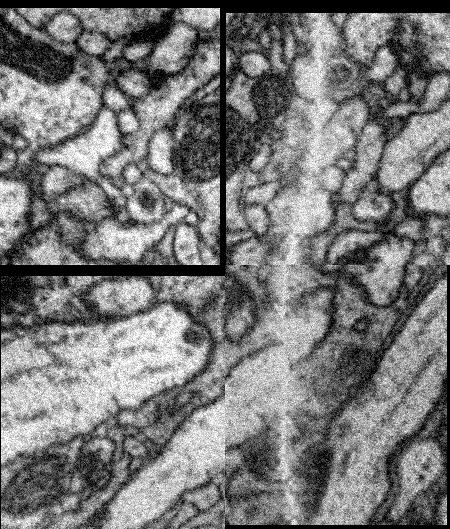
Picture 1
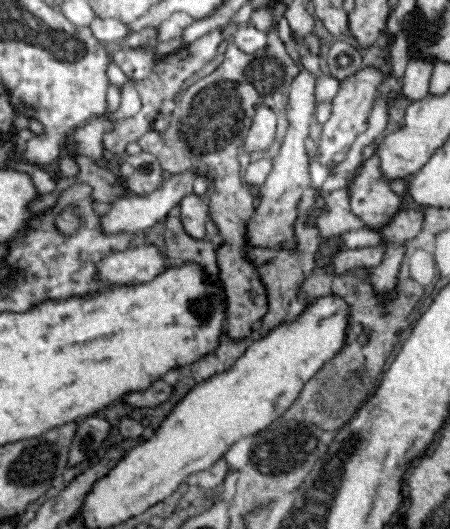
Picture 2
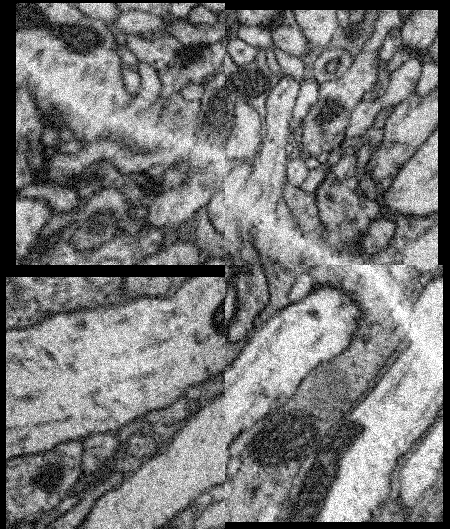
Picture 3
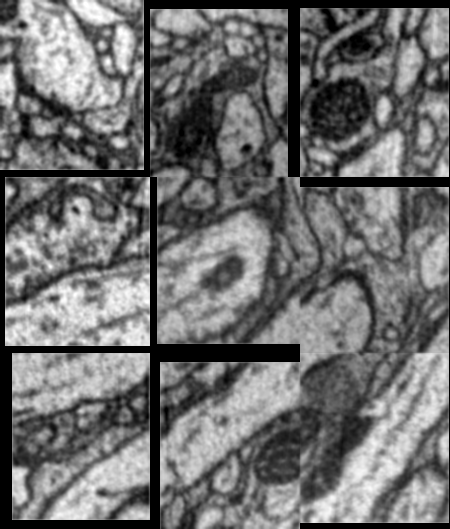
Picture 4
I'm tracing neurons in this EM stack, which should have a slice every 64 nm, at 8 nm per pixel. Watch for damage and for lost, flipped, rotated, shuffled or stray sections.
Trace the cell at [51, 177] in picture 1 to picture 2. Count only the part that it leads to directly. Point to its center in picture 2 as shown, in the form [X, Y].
[68, 167]

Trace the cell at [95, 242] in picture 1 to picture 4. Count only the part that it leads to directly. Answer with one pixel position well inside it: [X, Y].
[165, 178]

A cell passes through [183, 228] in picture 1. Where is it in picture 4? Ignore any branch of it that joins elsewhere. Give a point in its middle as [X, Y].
[199, 197]

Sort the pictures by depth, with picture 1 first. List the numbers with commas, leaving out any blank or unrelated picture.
1, 2, 3, 4

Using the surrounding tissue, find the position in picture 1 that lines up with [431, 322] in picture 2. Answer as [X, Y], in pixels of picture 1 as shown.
[429, 303]

